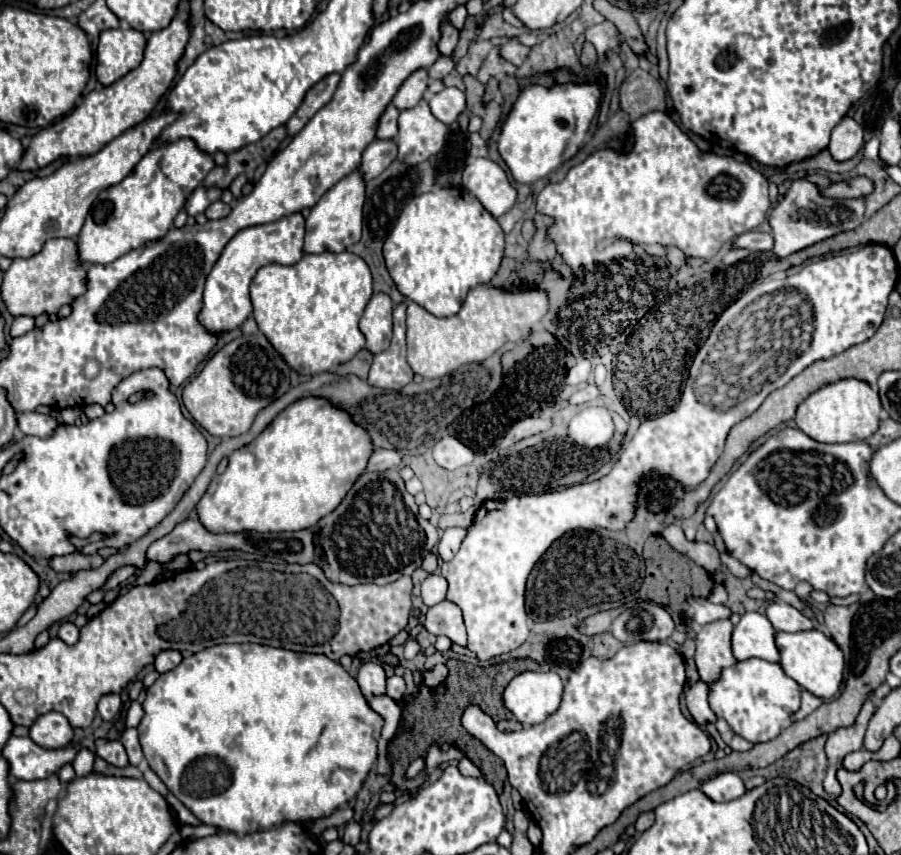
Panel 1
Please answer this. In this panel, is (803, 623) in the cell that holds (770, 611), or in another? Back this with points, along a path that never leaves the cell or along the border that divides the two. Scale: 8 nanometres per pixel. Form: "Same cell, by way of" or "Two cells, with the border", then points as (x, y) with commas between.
Same cell, by way of (785, 626)

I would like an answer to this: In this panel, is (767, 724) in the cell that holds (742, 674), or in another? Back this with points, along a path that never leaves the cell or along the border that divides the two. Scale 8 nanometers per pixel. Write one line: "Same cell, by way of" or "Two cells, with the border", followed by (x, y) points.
Same cell, by way of (753, 710)

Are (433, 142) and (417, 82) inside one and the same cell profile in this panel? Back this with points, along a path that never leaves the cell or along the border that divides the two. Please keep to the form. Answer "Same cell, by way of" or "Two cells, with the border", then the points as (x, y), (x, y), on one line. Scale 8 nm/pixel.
Two cells, with the border (400, 111), (409, 108), (414, 108), (422, 99), (426, 97)

